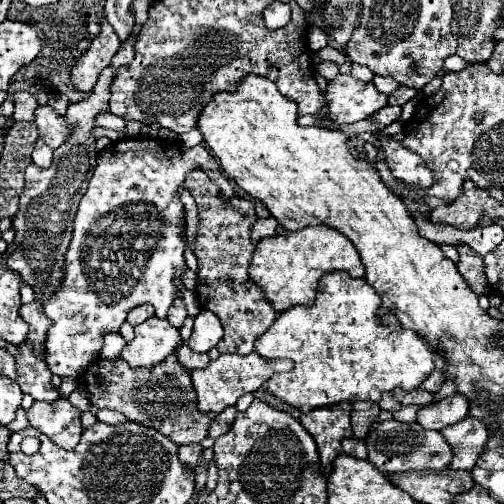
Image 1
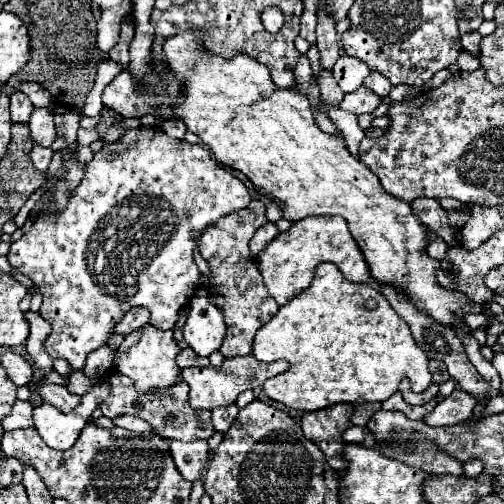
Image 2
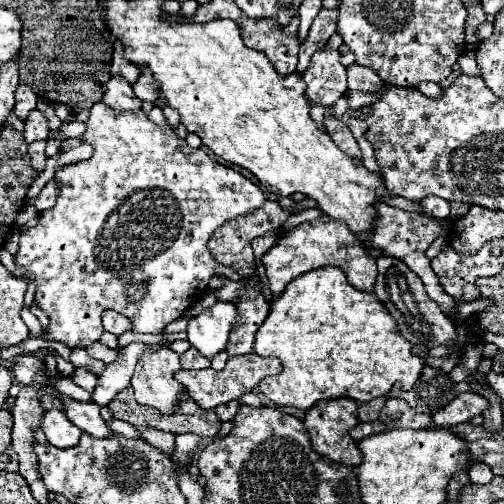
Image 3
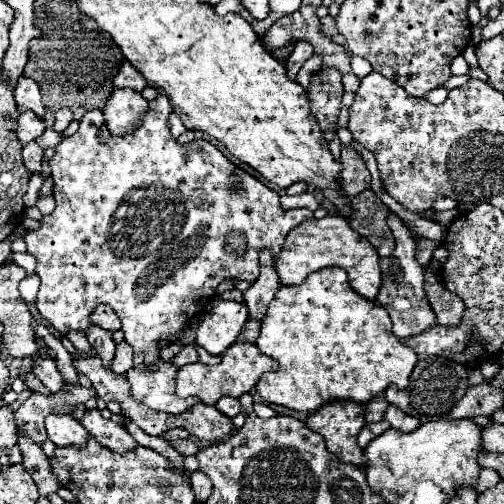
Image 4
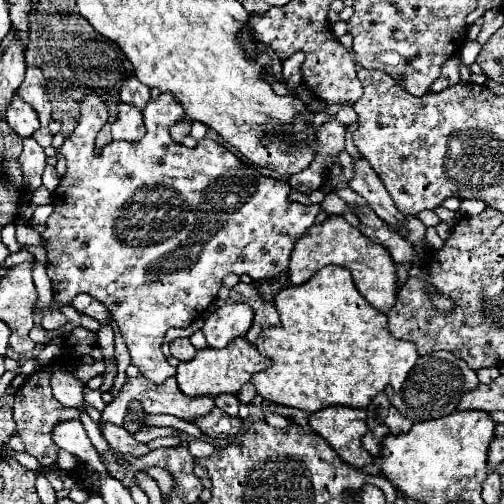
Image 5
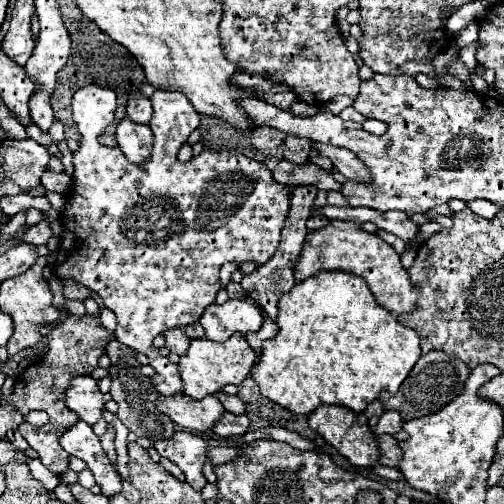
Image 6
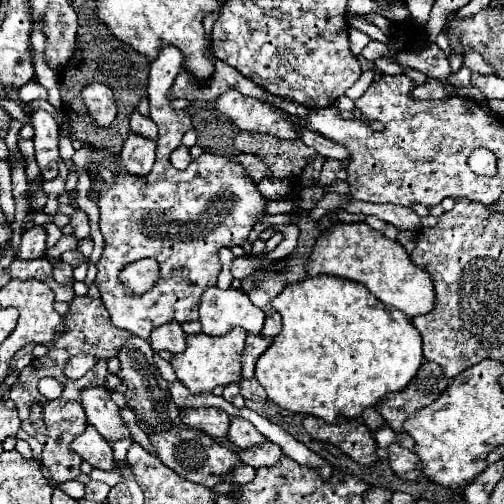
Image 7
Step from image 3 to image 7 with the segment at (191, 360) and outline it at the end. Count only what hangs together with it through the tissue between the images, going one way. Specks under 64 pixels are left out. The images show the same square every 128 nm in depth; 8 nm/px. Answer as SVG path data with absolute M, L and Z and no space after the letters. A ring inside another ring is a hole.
M174 320L168 324L162 324L160 328L154 328L150 334L150 346L160 352L160 350L168 350L168 352L182 352L186 348L186 334L180 328L180 324L176 324Z

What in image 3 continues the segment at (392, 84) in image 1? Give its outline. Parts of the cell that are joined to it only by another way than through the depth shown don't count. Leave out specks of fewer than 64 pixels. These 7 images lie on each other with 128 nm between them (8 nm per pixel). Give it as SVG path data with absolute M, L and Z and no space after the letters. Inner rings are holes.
M352 64L348 68L348 90L374 92L380 86L382 86L380 76L376 72L372 72L370 68L362 68L360 64Z

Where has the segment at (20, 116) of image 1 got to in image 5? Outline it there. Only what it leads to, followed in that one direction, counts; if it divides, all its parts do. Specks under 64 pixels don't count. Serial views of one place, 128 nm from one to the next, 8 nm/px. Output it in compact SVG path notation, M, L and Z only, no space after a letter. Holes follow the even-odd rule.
M30 66L26 70L26 78L18 88L18 96L36 110L40 124L48 126L48 122L50 122L50 100L46 94L46 78L38 66Z

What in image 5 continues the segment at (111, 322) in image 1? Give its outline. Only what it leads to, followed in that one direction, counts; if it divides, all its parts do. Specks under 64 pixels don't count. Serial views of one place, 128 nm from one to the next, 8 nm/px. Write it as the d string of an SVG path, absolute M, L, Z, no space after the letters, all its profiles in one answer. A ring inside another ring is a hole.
M94 93L86 94L82 100L82 108L80 108L80 116L78 116L78 124L76 130L66 138L66 142L62 144L60 152L64 154L66 162L68 162L68 170L62 176L58 188L52 192L52 204L54 204L54 212L50 214L48 222L46 222L46 232L42 234L46 238L46 252L48 252L48 278L52 280L52 290L54 290L54 302L60 304L70 304L72 298L80 292L88 292L92 294L98 302L102 302L110 314L114 316L114 320L118 322L124 342L128 346L132 364L136 364L144 376L148 380L152 380L154 384L164 384L164 380L168 380L170 376L176 374L176 366L170 366L166 356L160 352L164 334L168 328L186 328L190 326L198 316L202 316L202 312L216 300L218 290L222 288L222 278L230 272L236 274L250 274L250 278L254 282L264 280L264 278L272 278L282 274L288 268L288 260L290 260L290 252L296 244L296 240L308 230L308 226L314 224L314 218L318 216L318 212L322 212L320 204L300 204L300 202L288 202L288 196L292 192L290 184L284 180L276 180L276 178L268 178L262 176L254 166L242 162L238 156L234 156L228 148L224 148L218 142L210 142L210 140L202 140L198 142L196 148L186 148L176 144L170 138L170 126L176 122L176 114L184 114L182 104L172 96L172 94L160 94L156 100L150 100L148 106L144 108L144 122L146 122L146 136L136 142L112 142L104 148L96 148L94 141L98 132L108 121L108 106L102 98ZM52 304L50 310L44 314L44 320L42 320L42 328L46 330L56 330L58 326L62 326L66 322L66 318L56 310L56 306Z

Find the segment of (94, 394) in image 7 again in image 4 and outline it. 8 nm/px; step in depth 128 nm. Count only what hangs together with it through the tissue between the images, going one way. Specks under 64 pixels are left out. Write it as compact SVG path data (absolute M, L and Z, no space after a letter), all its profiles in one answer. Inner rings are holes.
M38 352L32 356L34 358L34 366L32 366L32 372L40 378L40 382L52 392L62 392L66 388L66 382L62 378L62 374L58 372L56 368L56 360L50 358L50 356L40 356Z

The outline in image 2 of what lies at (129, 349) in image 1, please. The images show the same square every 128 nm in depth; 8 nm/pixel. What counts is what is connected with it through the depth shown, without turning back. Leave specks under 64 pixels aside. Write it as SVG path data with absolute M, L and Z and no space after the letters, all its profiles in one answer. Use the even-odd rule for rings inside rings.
M146 324L142 328L142 338L138 344L134 344L130 350L122 352L118 358L116 358L116 370L120 374L126 374L128 378L132 378L134 382L134 388L138 392L164 392L168 390L170 386L178 384L182 378L180 378L180 368L176 364L176 356L180 354L180 348L178 344L172 340L172 330L158 330L158 328L152 328L150 324Z

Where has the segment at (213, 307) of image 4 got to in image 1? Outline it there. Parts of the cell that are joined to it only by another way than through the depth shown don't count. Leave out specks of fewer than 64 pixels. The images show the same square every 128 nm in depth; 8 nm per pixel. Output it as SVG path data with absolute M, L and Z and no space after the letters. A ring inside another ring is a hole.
M202 310L194 318L194 330L192 330L192 338L188 346L194 352L208 352L220 342L220 336L222 336L222 324L218 316L214 312Z

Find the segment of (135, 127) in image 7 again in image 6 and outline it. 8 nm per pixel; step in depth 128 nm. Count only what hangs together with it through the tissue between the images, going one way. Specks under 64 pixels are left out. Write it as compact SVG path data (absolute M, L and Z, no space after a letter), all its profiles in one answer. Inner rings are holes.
M134 92L130 94L130 100L128 100L128 106L126 106L126 114L132 122L136 124L150 124L152 120L152 106L150 106L150 100L146 96L142 96L140 92Z

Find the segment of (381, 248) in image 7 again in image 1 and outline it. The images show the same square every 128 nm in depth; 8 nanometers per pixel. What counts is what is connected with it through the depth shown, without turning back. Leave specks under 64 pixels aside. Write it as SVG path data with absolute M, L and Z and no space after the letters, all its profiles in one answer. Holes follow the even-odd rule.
M316 224L316 226L302 228L298 232L286 232L286 234L262 238L256 244L256 250L254 250L254 256L252 256L250 268L248 268L252 280L256 280L256 284L260 284L260 288L266 292L268 300L274 304L276 312L284 312L296 304L306 304L306 306L312 304L316 286L318 286L318 278L328 270L342 270L352 278L364 276L364 266L360 262L360 256L356 252L354 244L342 232L336 232L336 228L328 228L326 224Z

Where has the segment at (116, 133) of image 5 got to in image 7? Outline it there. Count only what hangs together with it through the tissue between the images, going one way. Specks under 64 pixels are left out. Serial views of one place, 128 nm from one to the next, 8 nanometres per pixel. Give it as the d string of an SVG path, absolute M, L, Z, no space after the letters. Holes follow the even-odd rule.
M134 132L128 134L124 146L122 146L122 166L134 174L134 176L148 176L148 172L154 166L156 158L156 144L152 140L146 140L142 136L136 136Z

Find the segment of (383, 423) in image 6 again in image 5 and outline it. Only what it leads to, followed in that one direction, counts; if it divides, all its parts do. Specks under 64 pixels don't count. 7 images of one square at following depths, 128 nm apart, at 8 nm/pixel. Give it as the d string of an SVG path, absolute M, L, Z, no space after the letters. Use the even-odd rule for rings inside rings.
M392 406L390 412L388 412L388 416L386 416L386 420L384 420L384 424L388 426L390 434L400 434L400 432L406 432L414 422L408 420L408 418L404 418L404 416L400 416L400 412Z

